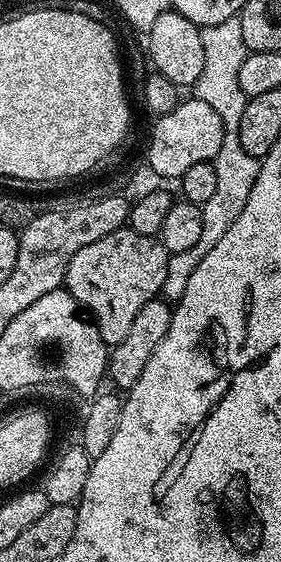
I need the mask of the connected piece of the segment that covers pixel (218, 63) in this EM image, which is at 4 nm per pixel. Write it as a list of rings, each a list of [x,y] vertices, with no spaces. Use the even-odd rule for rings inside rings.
[[[238,17],[225,19],[225,23],[209,25],[203,29],[203,46],[205,47],[205,71],[201,79],[193,86],[194,100],[201,103],[209,103],[217,115],[223,120],[223,146],[217,151],[214,159],[214,167],[217,171],[217,187],[209,198],[209,203],[203,207],[203,222],[201,223],[201,235],[194,247],[189,251],[172,253],[167,259],[167,270],[165,271],[165,283],[163,284],[162,296],[168,302],[174,303],[185,291],[185,283],[197,271],[201,259],[217,247],[217,242],[237,223],[237,215],[241,215],[245,203],[249,200],[249,191],[253,191],[253,183],[257,183],[259,174],[260,158],[249,155],[245,147],[239,142],[239,124],[241,115],[245,115],[245,107],[249,98],[245,91],[237,83],[237,71],[241,71],[241,63],[245,63],[249,50],[245,47],[245,39],[241,39],[241,23]]]

